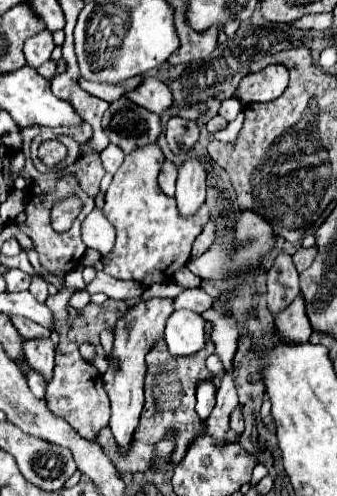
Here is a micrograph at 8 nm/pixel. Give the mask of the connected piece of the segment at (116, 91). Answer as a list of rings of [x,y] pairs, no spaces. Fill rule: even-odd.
[[[137,75],[137,77],[131,77],[131,79],[123,81],[123,83],[95,83],[95,81],[89,81],[89,79],[85,79],[85,77],[79,77],[79,85],[81,85],[87,93],[91,93],[93,97],[99,97],[99,99],[105,99],[107,103],[111,103],[111,101],[119,99],[125,91],[135,89],[135,87],[141,83],[141,79],[143,79],[143,77]]]

